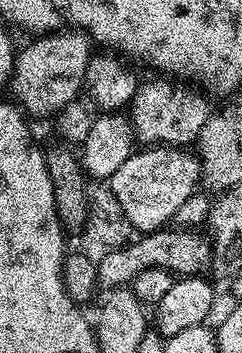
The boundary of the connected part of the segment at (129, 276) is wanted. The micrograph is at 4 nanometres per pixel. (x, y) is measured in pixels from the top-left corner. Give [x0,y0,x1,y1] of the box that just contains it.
[97,228,212,288]

